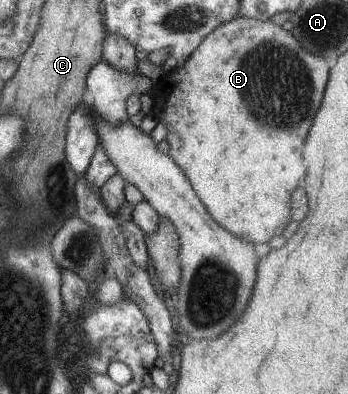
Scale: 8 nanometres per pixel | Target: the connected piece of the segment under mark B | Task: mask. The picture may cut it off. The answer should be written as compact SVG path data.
M240 16L214 29L179 69L164 73L162 76L159 87L161 87L163 97L157 97L157 105L161 105L161 113L157 113L157 117L160 117L159 122L163 123L168 129L166 138L170 144L169 157L179 165L185 177L189 179L193 189L197 191L199 199L203 201L203 205L211 213L211 217L221 227L233 233L234 236L241 237L243 241L249 241L253 245L267 243L275 235L281 235L285 225L289 223L289 203L291 203L289 199L291 199L291 193L297 189L297 185L301 183L301 179L305 175L305 165L301 161L305 137L307 137L311 121L313 121L313 117L315 117L315 113L321 105L321 97L323 97L323 91L325 91L327 77L329 77L329 65L325 63L325 59L321 59L321 57L317 59L315 55L305 51L290 31L286 31L271 20L261 21Z

